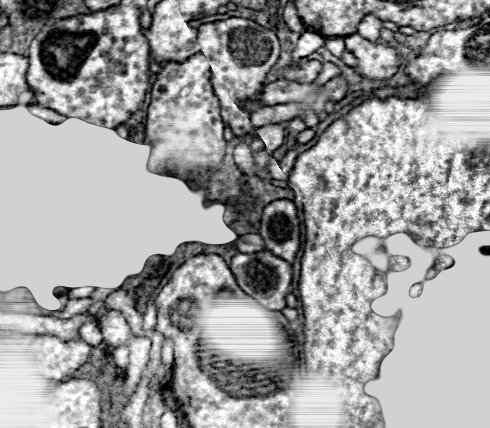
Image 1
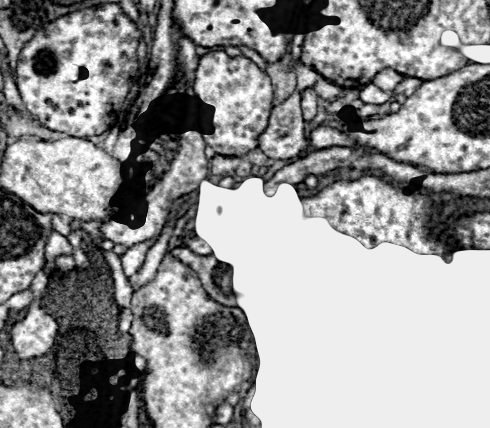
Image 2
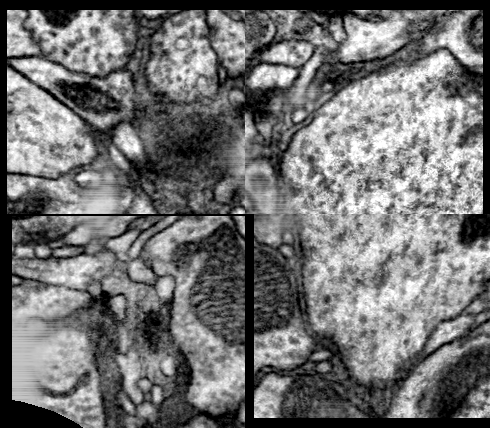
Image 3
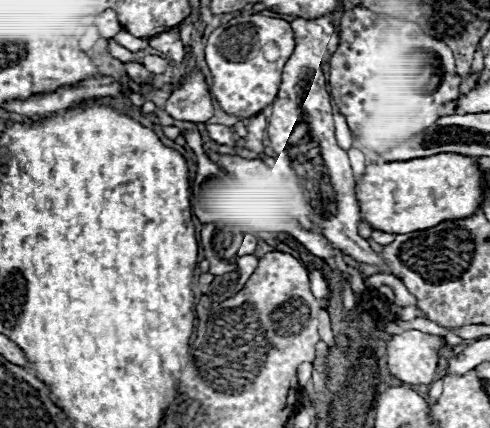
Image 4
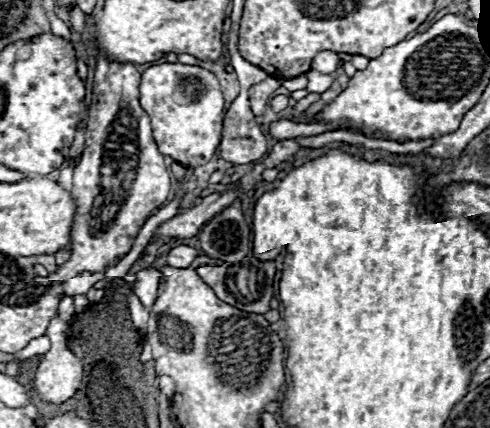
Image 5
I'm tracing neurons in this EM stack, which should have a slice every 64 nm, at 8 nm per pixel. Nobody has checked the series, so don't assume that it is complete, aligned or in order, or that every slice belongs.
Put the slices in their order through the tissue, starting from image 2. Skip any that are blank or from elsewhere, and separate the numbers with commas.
2, 5, 4, 1, 3

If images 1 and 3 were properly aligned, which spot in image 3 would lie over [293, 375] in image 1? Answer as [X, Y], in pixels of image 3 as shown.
[289, 308]

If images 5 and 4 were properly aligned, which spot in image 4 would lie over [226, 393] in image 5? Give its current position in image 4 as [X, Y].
[243, 383]

